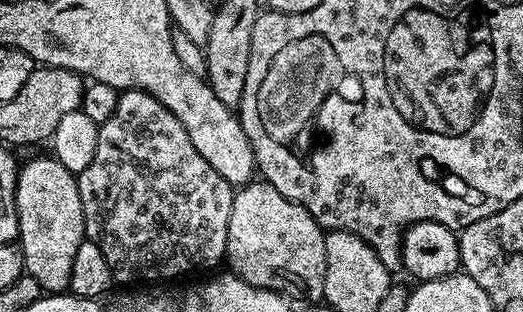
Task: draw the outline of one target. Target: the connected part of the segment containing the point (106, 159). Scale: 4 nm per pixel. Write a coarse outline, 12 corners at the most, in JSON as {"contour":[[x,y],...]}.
{"contour":[[146,90],[77,174],[122,287],[221,266],[236,189]]}

